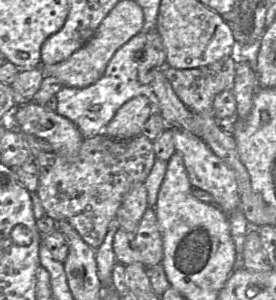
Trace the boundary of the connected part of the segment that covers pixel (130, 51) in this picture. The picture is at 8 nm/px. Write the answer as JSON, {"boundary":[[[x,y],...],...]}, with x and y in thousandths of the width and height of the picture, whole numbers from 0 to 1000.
{"boundary":[[[504,107],[420,170],[377,250],[348,277],[312,293],[232,287],[203,313],[210,330],[203,373],[257,400],[283,423],[304,463],[370,447],[431,360],[486,323],[536,317],[554,363],[569,363],[572,337],[554,300],[540,297],[540,283],[518,283],[500,270],[500,213],[525,147],[529,117]]]}

